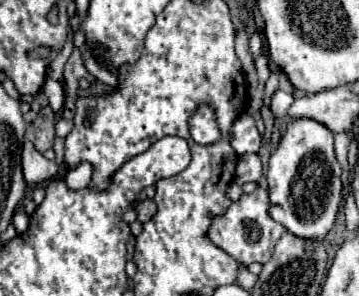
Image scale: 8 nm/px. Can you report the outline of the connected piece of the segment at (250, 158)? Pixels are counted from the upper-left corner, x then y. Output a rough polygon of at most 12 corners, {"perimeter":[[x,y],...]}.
{"perimeter":[[257,154],[239,156],[235,182],[257,182],[261,160]]}

